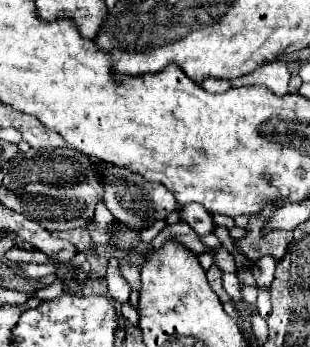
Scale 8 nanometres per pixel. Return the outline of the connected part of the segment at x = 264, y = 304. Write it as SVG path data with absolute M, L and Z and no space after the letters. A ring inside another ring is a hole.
M258 289L258 313L266 319L270 315L270 289Z

